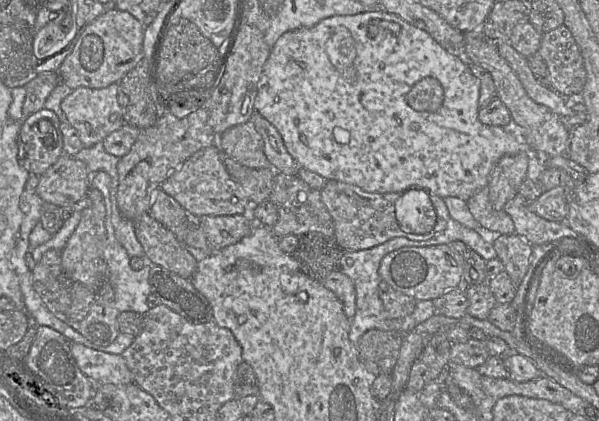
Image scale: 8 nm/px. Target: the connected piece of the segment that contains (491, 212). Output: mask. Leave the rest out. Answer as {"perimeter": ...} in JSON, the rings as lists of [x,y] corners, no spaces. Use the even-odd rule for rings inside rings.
{"perimeter":[[[488,185],[480,189],[466,202],[471,214],[482,227],[500,234],[516,233],[510,216],[503,210],[493,209],[489,200]]]}

